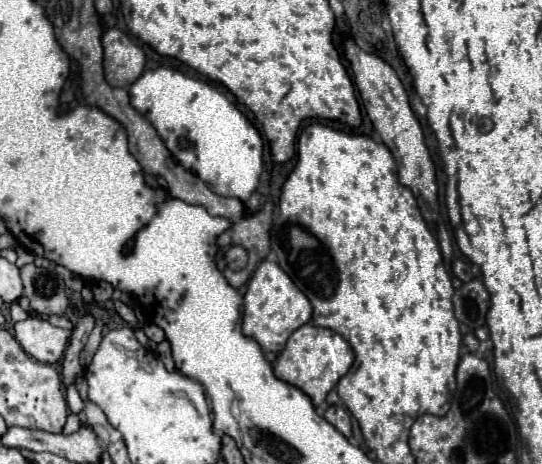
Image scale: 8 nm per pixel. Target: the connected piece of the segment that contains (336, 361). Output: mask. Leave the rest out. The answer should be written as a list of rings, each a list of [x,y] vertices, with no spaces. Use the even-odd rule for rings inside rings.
[[[302,325],[290,335],[284,351],[274,363],[274,373],[278,379],[302,389],[312,399],[314,405],[322,405],[326,401],[326,395],[348,373],[352,363],[354,363],[354,351],[342,335],[330,329]]]

